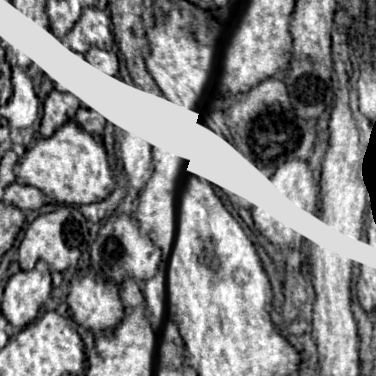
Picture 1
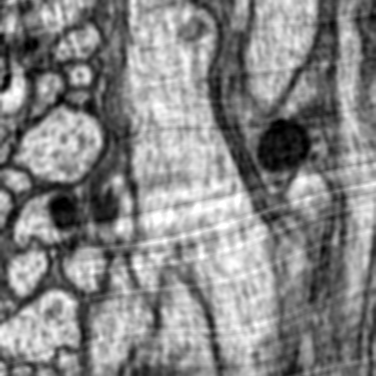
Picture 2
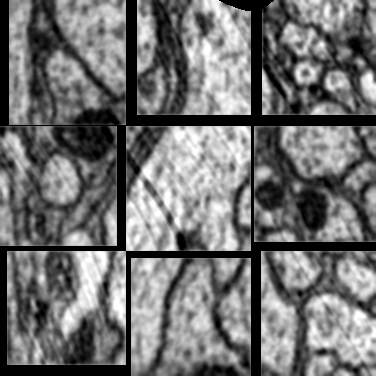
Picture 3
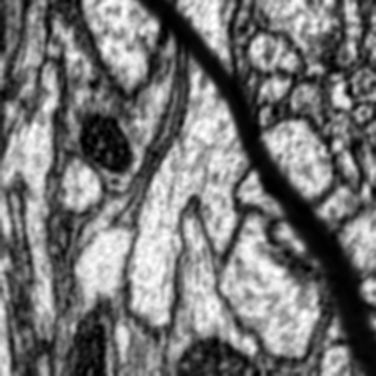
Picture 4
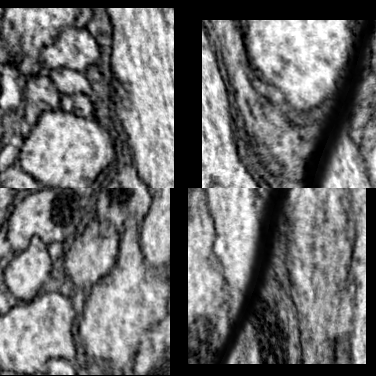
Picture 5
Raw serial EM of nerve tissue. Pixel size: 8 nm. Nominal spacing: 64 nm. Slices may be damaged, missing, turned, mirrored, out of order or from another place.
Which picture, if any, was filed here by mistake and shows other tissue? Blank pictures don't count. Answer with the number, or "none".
none

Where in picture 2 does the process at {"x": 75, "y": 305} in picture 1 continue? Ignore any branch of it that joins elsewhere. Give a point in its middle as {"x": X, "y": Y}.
{"x": 85, "y": 270}

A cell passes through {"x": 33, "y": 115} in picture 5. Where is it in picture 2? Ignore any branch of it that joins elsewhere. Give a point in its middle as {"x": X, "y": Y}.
{"x": 50, "y": 87}

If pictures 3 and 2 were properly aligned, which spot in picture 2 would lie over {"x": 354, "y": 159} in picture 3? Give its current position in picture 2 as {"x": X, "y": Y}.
{"x": 21, "y": 166}

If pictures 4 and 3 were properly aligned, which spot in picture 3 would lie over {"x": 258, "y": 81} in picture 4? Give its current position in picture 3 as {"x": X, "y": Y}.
{"x": 294, "y": 64}

